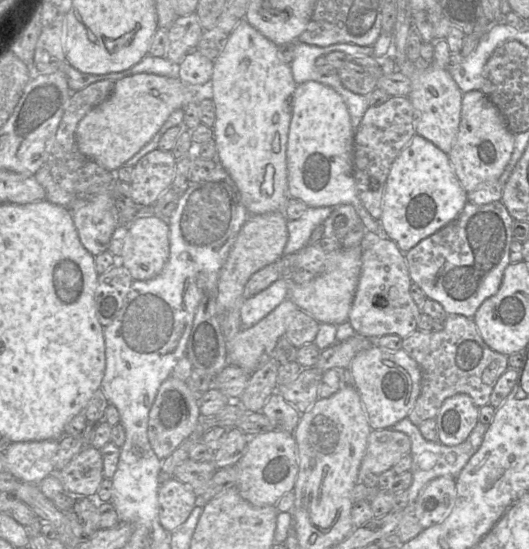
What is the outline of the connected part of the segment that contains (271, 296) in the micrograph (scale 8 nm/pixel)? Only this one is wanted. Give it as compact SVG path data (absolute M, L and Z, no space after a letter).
M279 278L261 292L244 299L240 309L241 328L247 329L258 323L288 295L289 281Z

